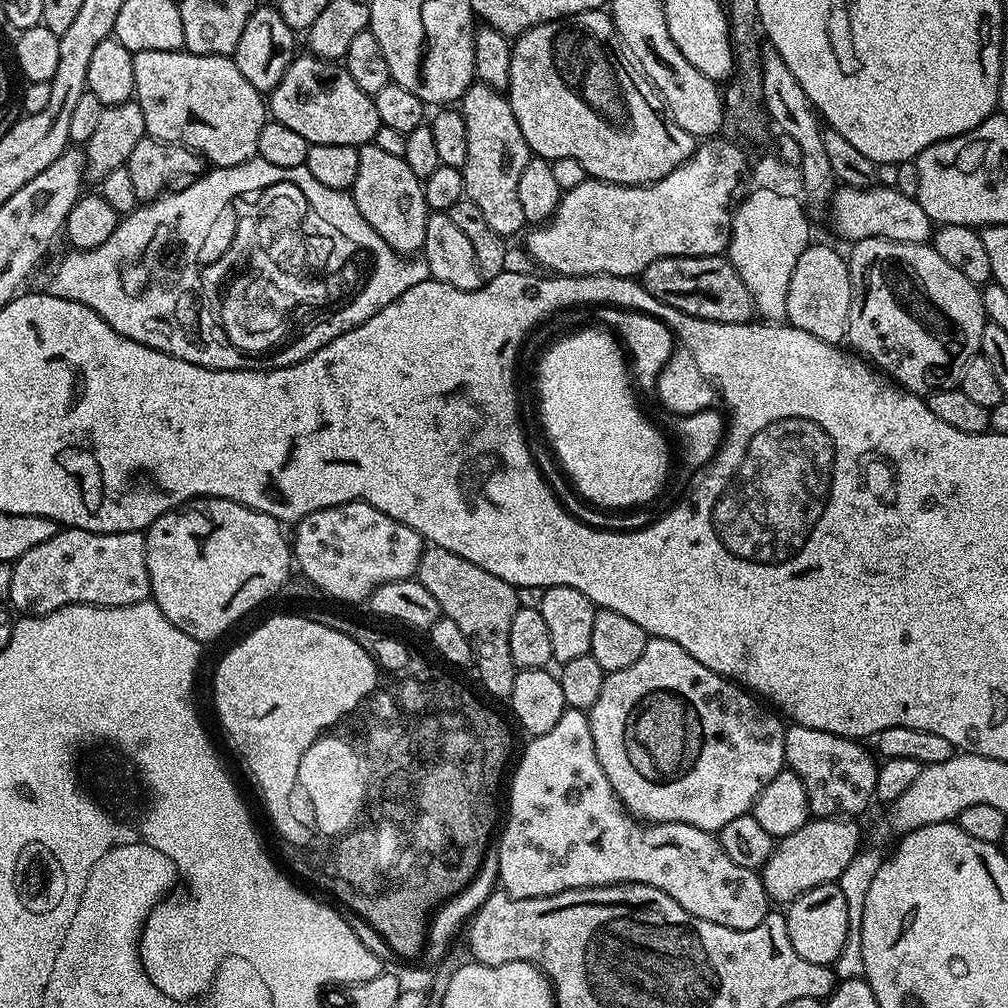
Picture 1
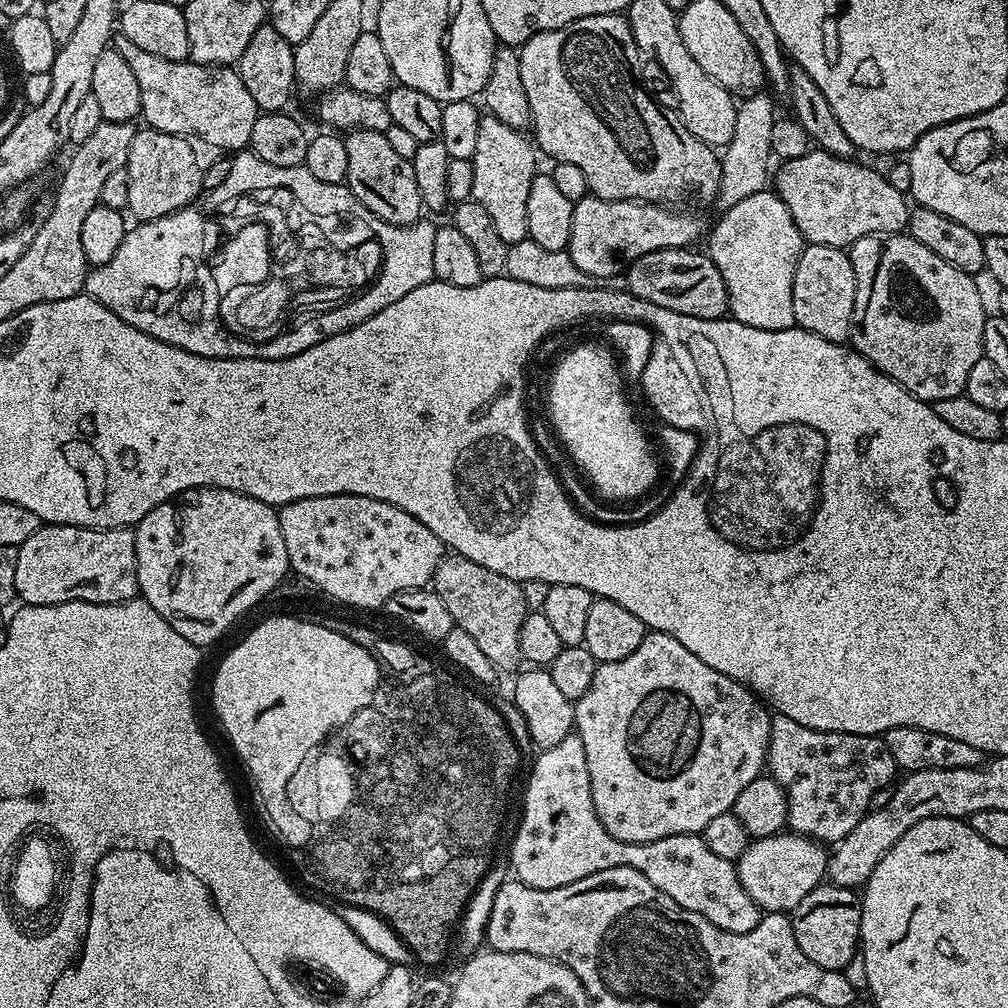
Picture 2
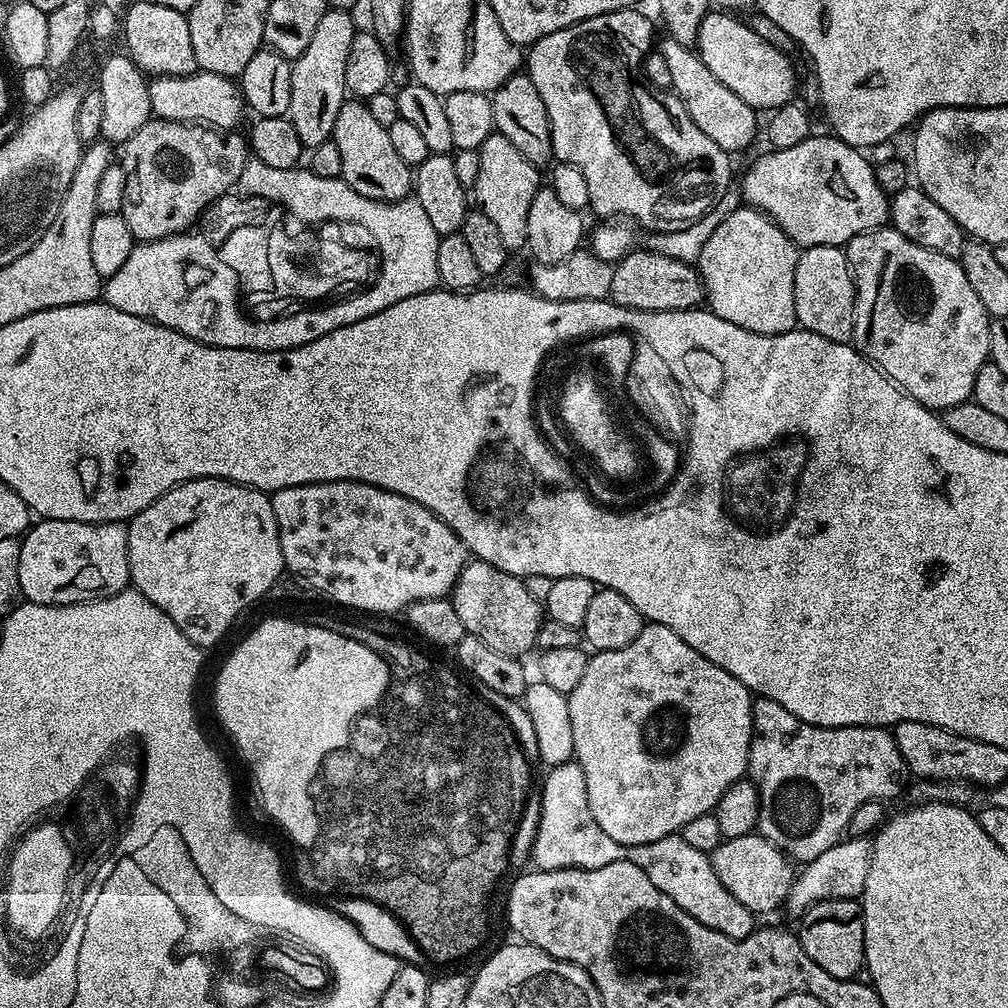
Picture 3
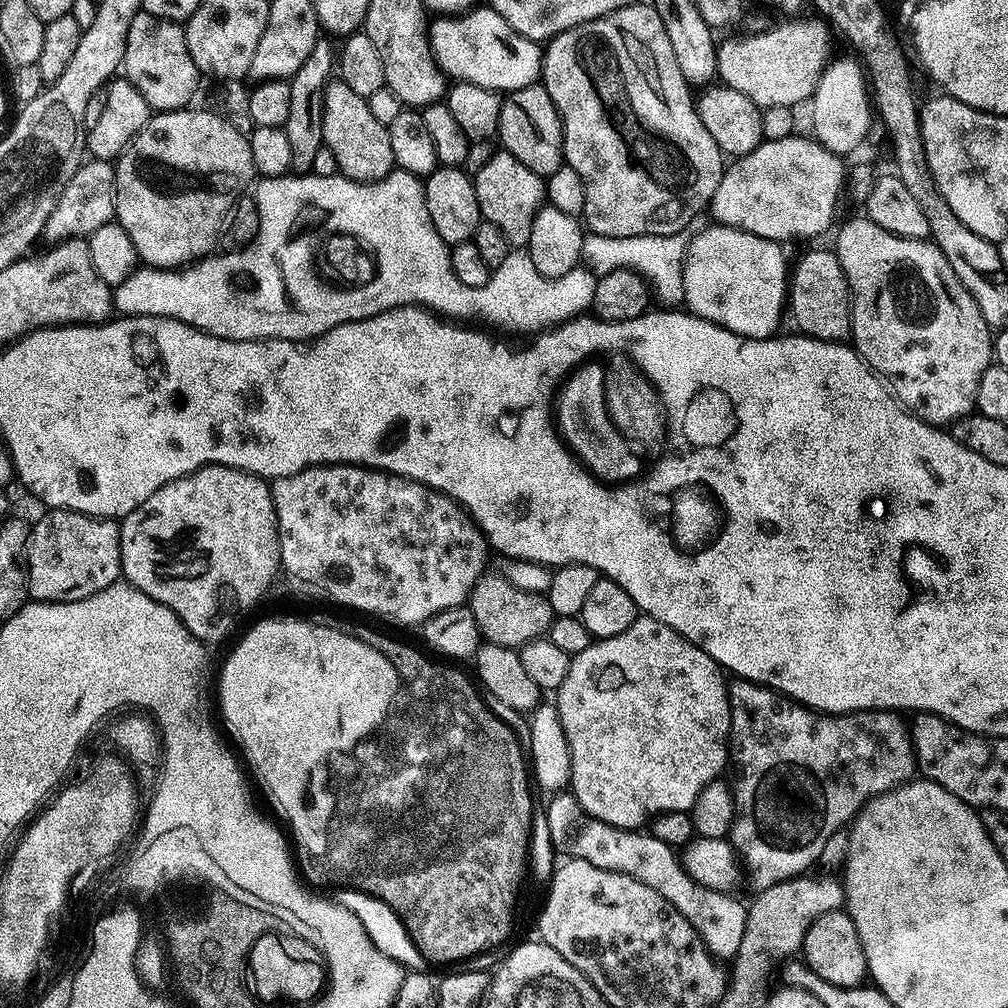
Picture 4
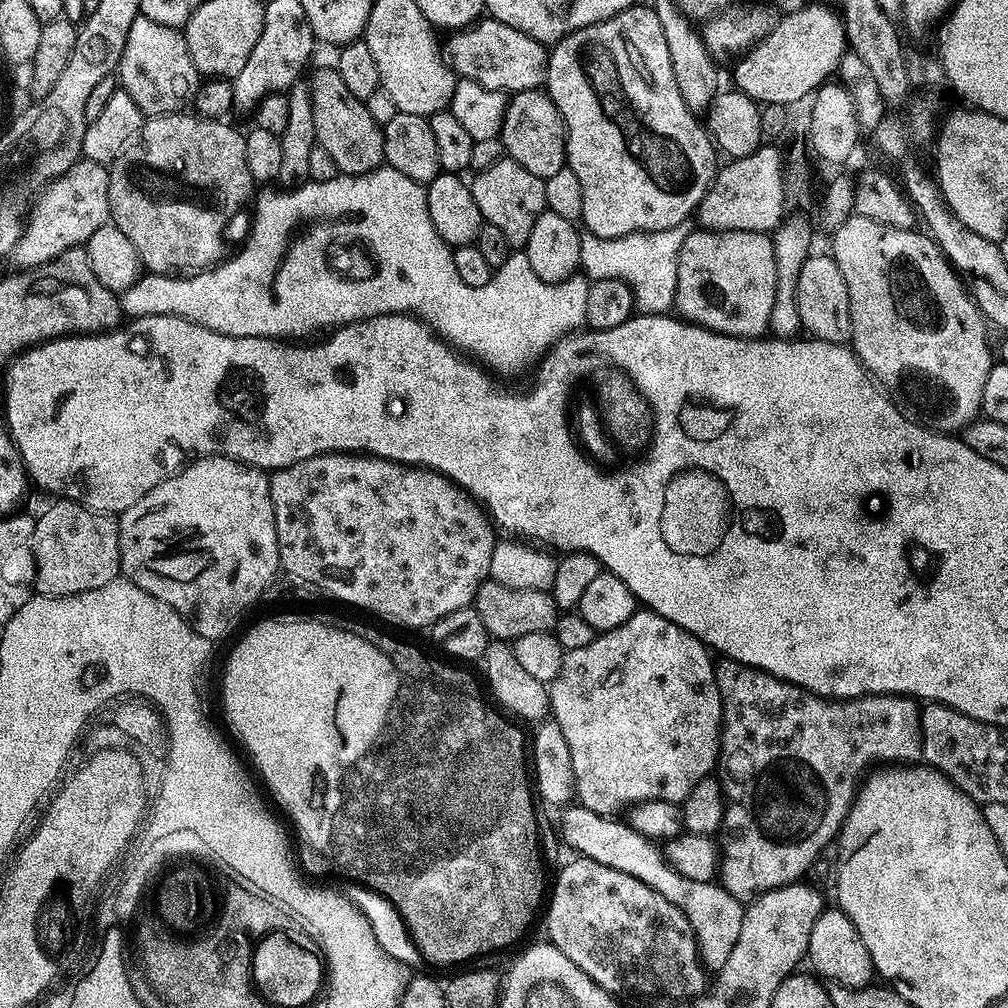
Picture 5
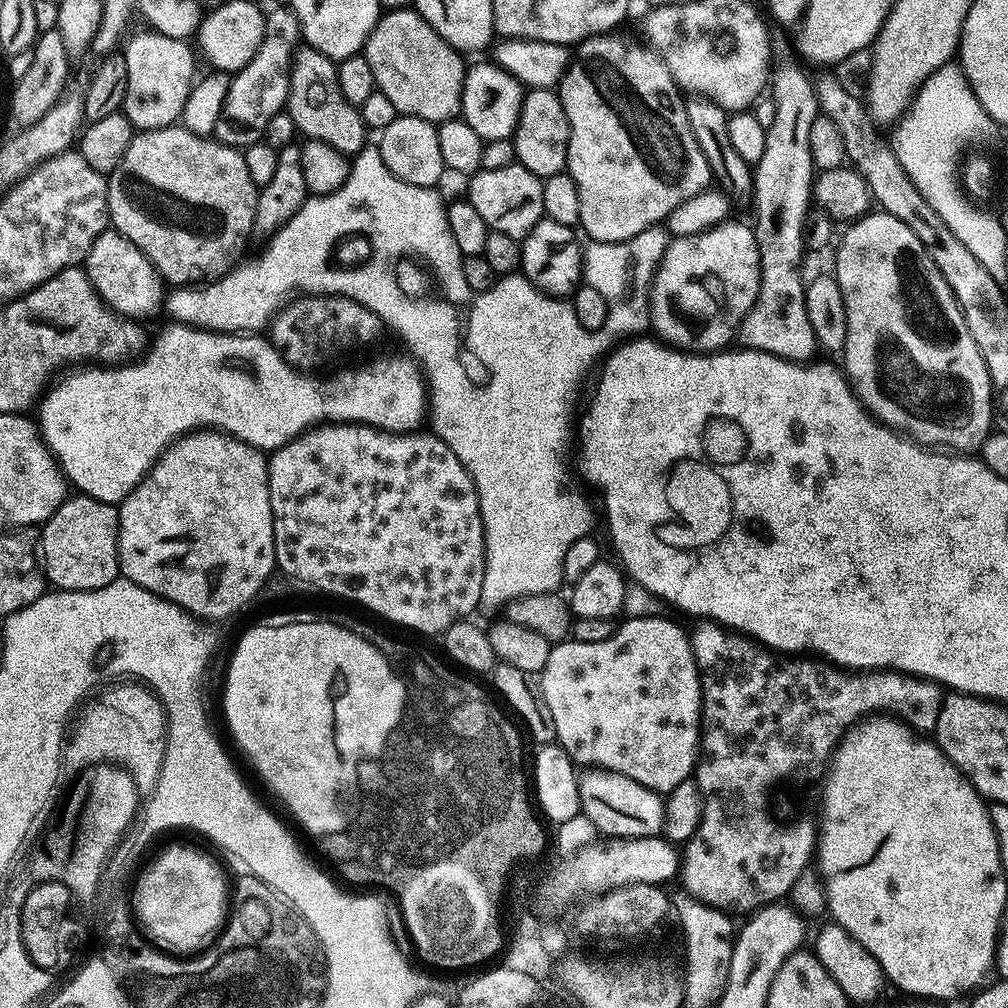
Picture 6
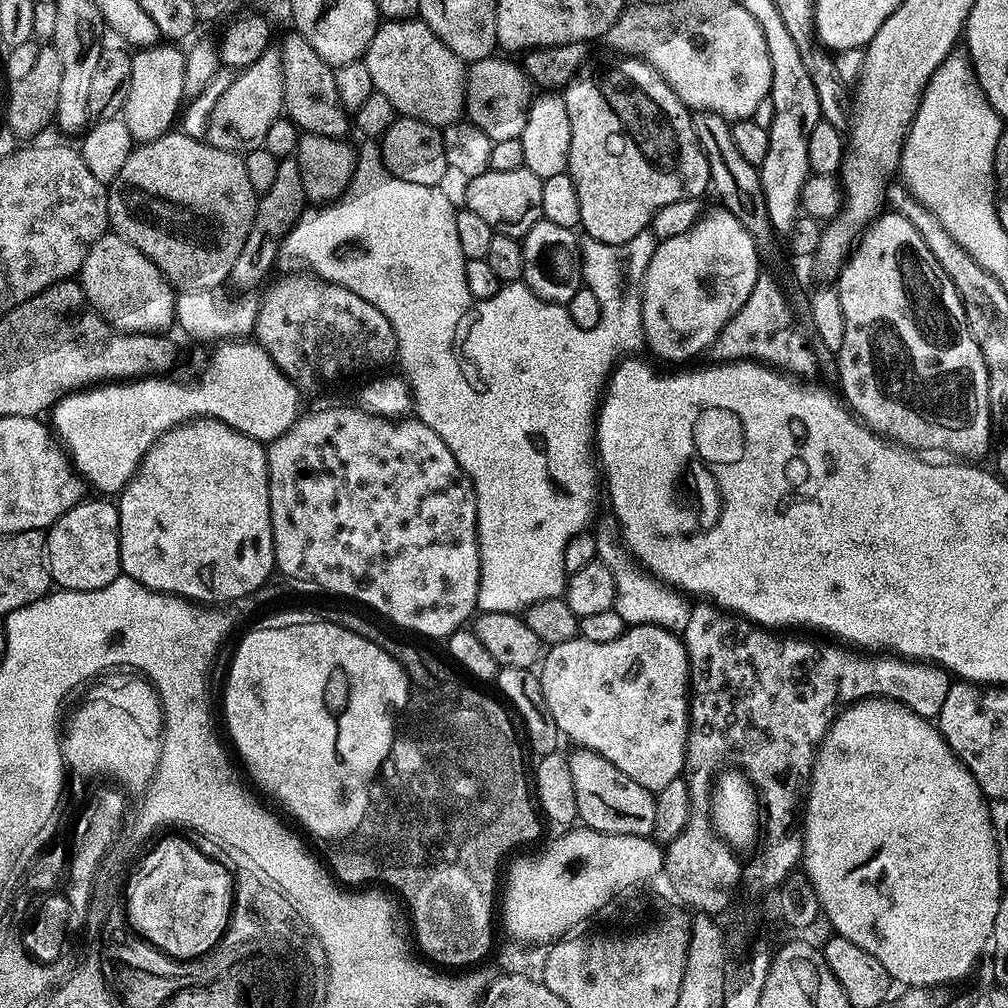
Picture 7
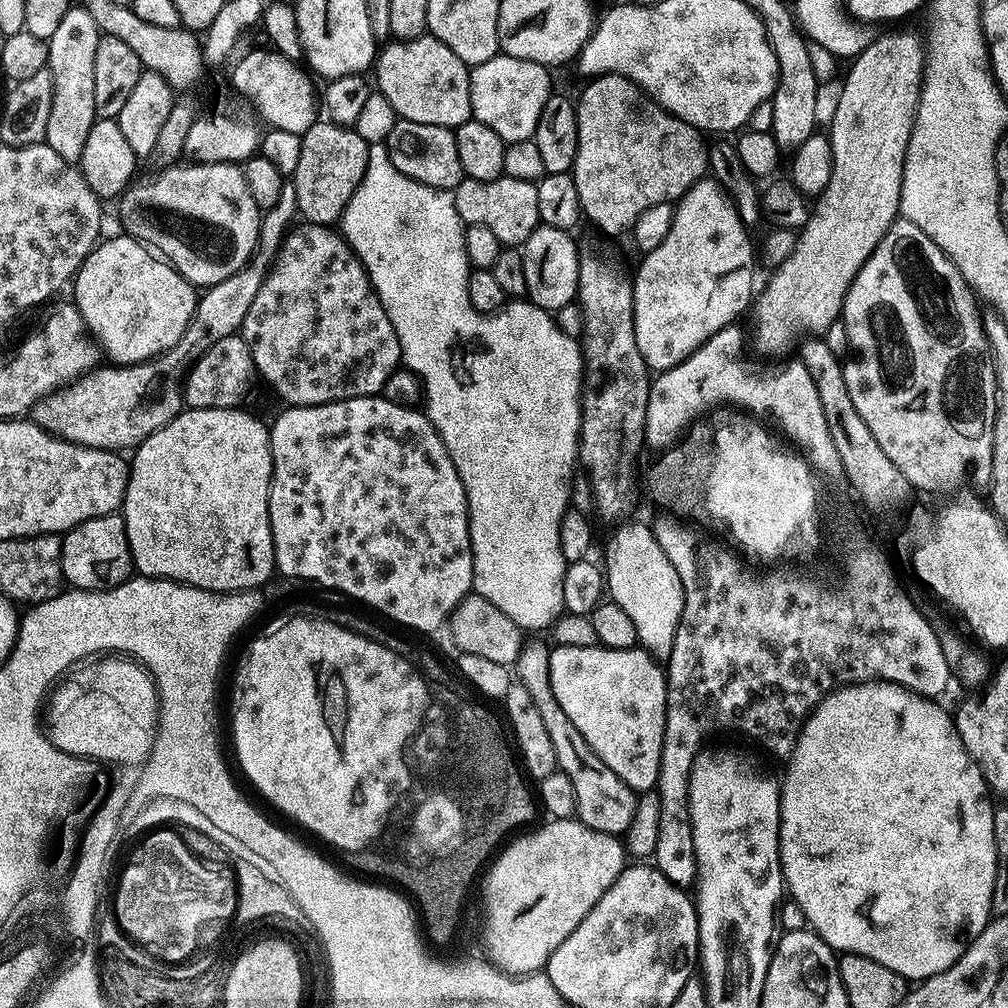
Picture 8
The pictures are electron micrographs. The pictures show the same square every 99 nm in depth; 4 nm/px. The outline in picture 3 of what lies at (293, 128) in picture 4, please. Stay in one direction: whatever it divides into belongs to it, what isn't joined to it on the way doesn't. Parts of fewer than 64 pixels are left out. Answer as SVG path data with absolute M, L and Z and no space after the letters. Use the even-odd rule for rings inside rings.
M329 7L322 14L314 35L306 50L291 61L290 106L288 119L305 149L322 146L322 142L332 139L334 121L338 119L338 110L342 110L346 99L346 57L350 55L350 42L354 42L358 25L352 21L353 13L342 8Z

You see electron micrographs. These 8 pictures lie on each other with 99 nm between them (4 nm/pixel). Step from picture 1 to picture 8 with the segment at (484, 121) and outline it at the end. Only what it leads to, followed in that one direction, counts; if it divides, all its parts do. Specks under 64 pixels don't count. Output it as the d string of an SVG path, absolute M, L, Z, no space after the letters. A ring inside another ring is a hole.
M503 175L490 182L463 179L452 192L454 206L465 225L486 226L504 246L523 246L540 224L535 183Z

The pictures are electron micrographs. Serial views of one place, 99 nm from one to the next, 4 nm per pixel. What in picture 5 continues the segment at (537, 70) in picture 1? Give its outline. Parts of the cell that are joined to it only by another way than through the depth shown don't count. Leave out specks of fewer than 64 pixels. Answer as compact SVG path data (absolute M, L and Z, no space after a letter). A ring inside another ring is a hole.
M640 2L633 3L632 7L614 14L597 24L586 26L577 32L571 32L562 40L557 40L551 51L548 52L548 75L546 77L546 91L548 97L558 106L560 116L564 119L566 129L566 164L578 174L578 183L582 186L582 214L580 220L583 227L595 236L602 238L618 238L635 232L657 232L679 228L687 216L691 217L700 206L700 200L708 192L712 179L716 177L717 149L713 138L706 131L703 123L688 109L686 102L682 102L682 94L678 94L678 82L674 82L674 70L670 62L670 50L666 50L666 34L662 30L662 22L658 22L655 7L643 8ZM624 76L640 76L636 84L628 84Z

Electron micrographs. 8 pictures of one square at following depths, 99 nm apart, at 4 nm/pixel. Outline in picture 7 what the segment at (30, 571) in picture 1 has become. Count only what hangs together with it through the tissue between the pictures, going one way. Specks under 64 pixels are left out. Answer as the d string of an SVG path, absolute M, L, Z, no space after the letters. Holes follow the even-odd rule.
M85 499L75 504L69 512L64 512L47 529L48 550L46 559L52 575L52 583L57 589L69 592L93 592L102 590L102 586L110 586L122 574L120 571L120 510L115 503L107 504L107 499Z

